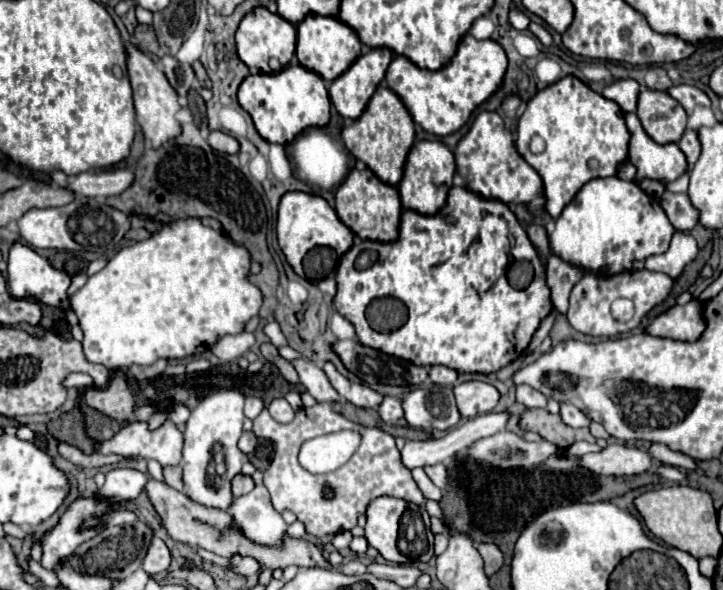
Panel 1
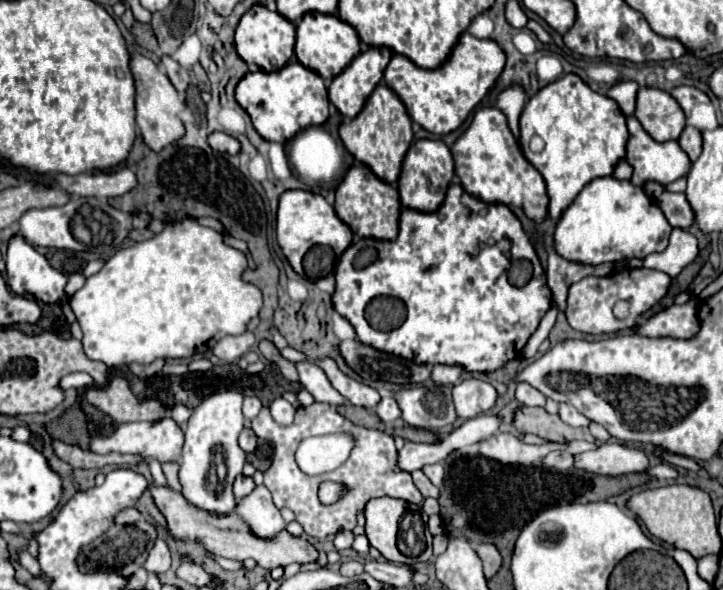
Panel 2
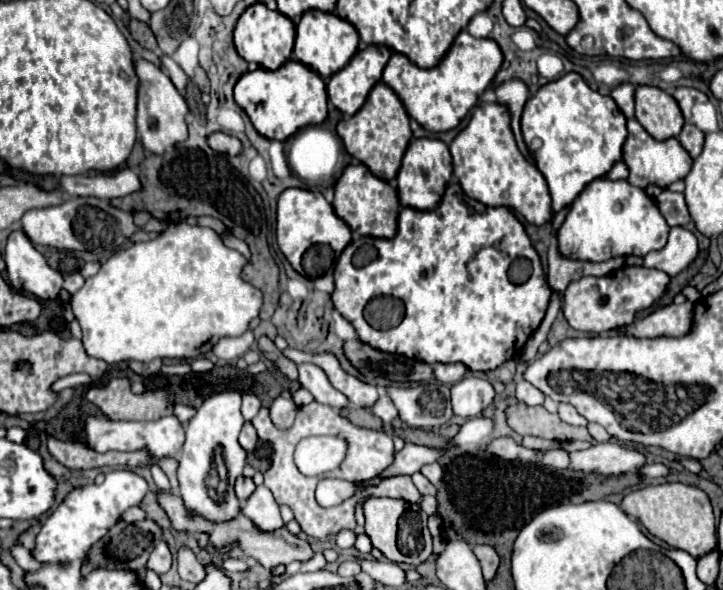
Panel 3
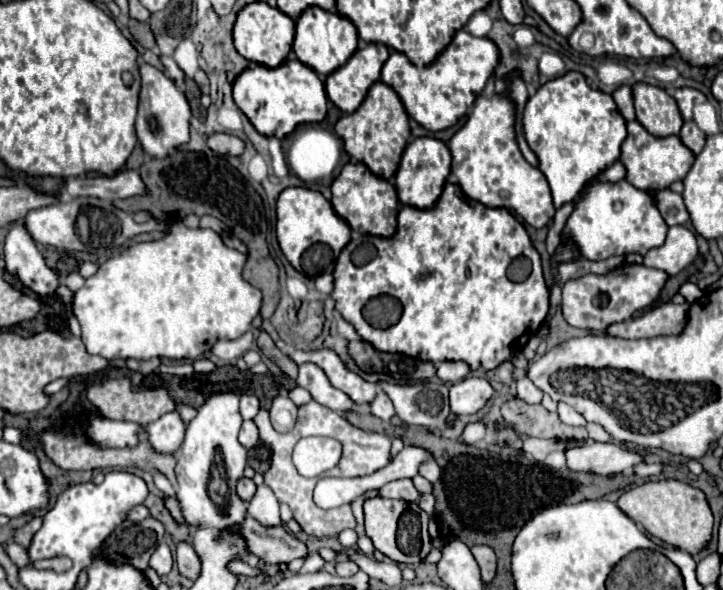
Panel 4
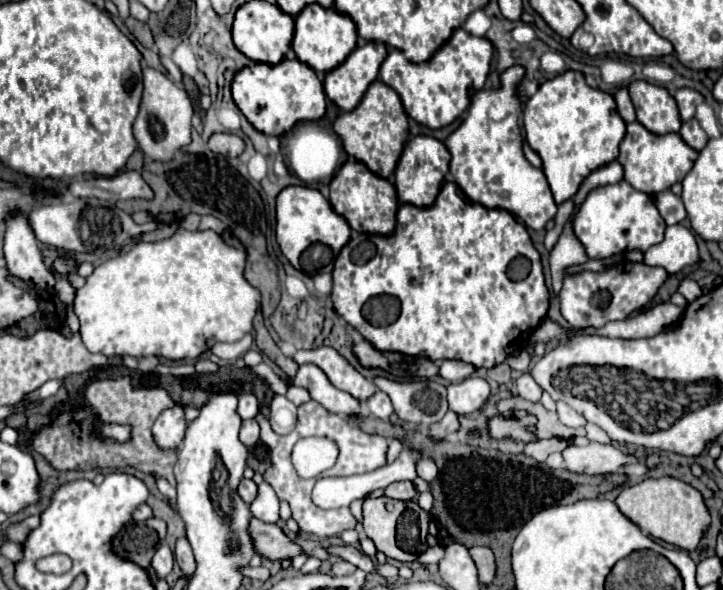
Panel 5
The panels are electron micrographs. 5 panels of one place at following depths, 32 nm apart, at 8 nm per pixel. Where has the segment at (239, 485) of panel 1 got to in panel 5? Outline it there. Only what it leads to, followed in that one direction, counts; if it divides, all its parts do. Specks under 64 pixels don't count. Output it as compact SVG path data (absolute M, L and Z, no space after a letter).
M242 480L240 486L238 486L238 494L242 496L242 500L244 500L246 504L250 504L250 502L256 498L256 492L258 492L258 488L256 488L254 480Z

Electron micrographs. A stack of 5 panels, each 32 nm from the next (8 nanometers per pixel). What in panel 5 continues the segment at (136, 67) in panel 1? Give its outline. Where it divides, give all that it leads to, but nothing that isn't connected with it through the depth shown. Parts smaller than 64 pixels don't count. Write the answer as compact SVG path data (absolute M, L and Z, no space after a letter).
M144 68L144 96L140 104L140 112L134 122L134 138L138 142L140 152L150 160L172 160L172 156L190 144L190 120L192 120L194 108L192 100L186 94L184 88L178 88L170 82L168 76L164 76L158 70Z

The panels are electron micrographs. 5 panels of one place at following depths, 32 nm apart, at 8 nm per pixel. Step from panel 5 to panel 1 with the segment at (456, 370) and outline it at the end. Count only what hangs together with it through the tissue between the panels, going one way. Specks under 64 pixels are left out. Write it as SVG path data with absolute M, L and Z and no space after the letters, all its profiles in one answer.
M432 366L430 370L430 380L434 384L440 384L440 386L446 386L446 384L454 384L458 380L458 374L454 368L448 368L448 366Z

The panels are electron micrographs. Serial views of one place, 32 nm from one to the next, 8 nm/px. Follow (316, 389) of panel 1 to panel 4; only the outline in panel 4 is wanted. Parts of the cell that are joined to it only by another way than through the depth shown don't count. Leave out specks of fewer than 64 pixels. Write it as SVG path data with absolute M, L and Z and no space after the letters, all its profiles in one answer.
M302 364L300 366L296 386L306 388L316 402L320 402L322 406L326 406L334 412L350 412L354 408L354 400L348 394L334 388L330 384L330 380L326 378L324 370L318 368L316 364Z

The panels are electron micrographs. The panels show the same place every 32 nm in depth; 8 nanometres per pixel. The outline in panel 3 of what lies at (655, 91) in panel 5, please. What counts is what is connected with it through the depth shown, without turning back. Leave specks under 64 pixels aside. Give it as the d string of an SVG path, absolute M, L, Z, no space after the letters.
M636 86L636 120L656 140L678 136L684 118L676 100L656 86Z

